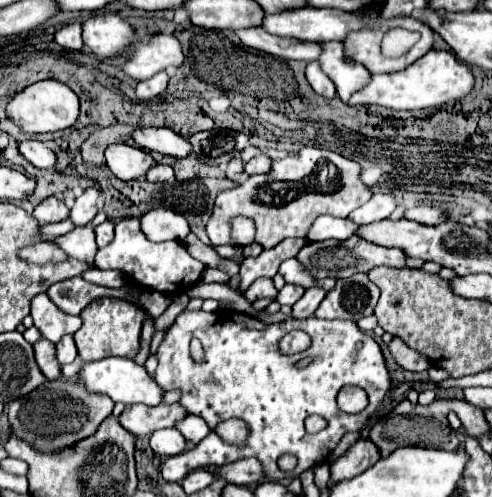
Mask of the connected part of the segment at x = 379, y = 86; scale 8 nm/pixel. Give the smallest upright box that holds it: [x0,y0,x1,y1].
[348,51,474,109]

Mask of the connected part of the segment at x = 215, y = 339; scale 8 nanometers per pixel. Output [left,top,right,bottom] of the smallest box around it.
[156,309,392,481]

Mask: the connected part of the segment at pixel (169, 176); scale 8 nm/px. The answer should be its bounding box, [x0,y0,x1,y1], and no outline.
[146,163,174,183]

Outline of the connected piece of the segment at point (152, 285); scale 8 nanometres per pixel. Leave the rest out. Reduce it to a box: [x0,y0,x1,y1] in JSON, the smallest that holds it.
[96,217,206,293]

